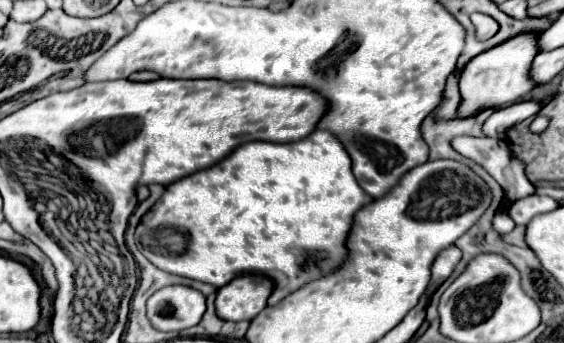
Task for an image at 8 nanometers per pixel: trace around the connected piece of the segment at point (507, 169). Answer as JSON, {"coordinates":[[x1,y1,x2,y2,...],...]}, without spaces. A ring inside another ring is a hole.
{"coordinates":[[468,136,458,138,458,144,454,144,454,148,462,156,468,156,474,162,482,164,504,188,510,204,536,194,536,186,526,176,524,162,512,156,512,150,508,144,504,144,504,140,478,140]]}

